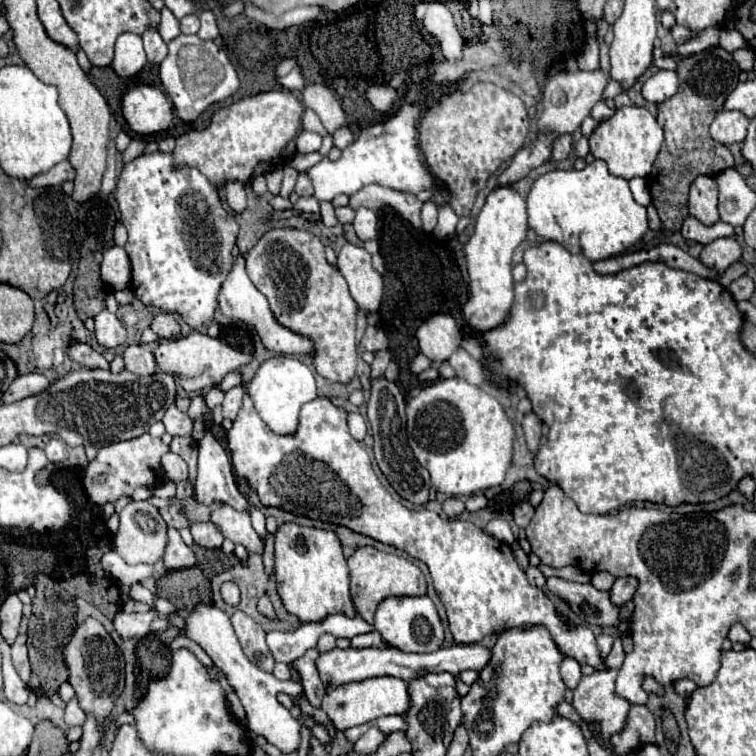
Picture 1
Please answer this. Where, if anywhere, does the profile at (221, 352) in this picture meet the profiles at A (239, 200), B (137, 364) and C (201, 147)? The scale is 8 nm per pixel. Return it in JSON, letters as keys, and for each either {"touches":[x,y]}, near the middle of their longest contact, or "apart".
{"A":"apart","B":{"touches":[155,360]},"C":"apart"}

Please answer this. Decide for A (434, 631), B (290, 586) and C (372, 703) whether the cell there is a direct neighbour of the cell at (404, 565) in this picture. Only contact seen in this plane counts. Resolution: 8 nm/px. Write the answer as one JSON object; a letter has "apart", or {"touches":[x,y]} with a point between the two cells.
{"A":{"touches":[394,596]},"B":{"touches":[349,589]},"C":"apart"}

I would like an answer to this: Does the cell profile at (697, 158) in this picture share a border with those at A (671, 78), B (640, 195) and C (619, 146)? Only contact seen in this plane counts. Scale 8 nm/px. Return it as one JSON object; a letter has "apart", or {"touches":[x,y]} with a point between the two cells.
{"A":{"touches":[676,90]},"B":{"touches":[648,190]},"C":{"touches":[660,146]}}

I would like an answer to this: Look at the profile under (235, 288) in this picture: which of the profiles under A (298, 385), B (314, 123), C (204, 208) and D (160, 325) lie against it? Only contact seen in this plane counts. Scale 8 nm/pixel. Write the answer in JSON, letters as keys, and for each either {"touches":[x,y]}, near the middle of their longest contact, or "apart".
{"A":{"touches":[289,355]},"B":"apart","C":{"touches":[223,281]},"D":"apart"}

